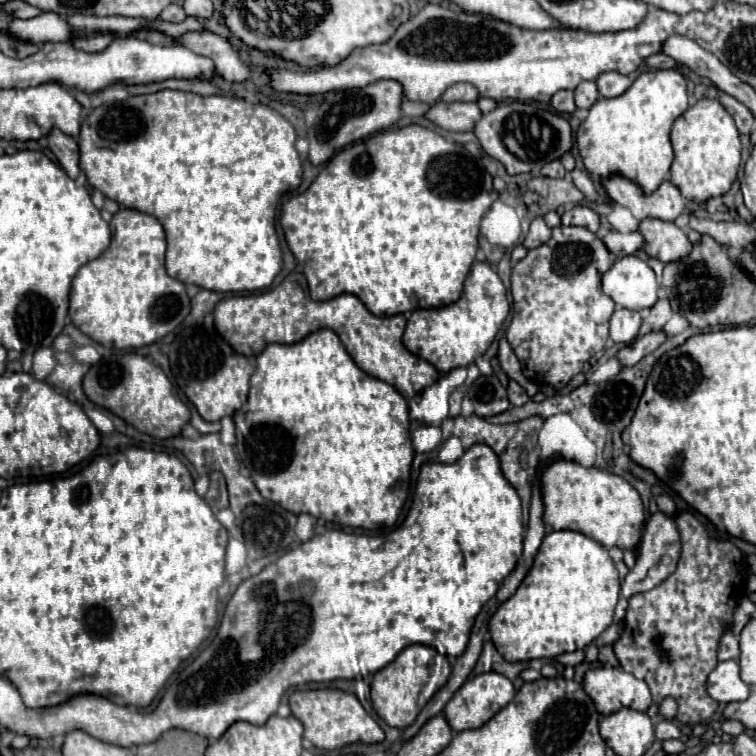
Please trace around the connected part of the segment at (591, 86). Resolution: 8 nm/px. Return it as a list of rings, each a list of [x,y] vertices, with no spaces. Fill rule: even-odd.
[[[582,82],[576,88],[576,106],[578,108],[590,108],[596,100],[598,100],[596,82]]]

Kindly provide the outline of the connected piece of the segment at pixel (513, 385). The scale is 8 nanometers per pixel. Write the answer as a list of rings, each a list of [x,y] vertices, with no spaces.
[[[510,380],[510,384],[508,384],[508,400],[510,400],[512,406],[522,406],[522,404],[526,404],[530,398],[528,398],[526,390],[524,390],[516,380]]]

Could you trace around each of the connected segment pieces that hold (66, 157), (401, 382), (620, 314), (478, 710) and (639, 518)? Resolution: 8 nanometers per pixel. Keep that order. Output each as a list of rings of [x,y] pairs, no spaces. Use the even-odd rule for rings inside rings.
[[[52,130],[48,134],[48,146],[54,152],[54,156],[58,158],[60,166],[66,170],[66,174],[76,180],[80,174],[80,166],[78,166],[78,158],[80,158],[80,150],[78,150],[78,142],[72,136],[66,136],[60,130]]]
[[[296,272],[290,276],[268,292],[234,295],[222,298],[216,304],[214,326],[238,354],[256,356],[272,342],[294,344],[304,340],[310,332],[320,330],[322,326],[318,324],[332,324],[328,328],[340,336],[358,368],[378,380],[392,384],[406,400],[414,398],[418,392],[438,380],[438,372],[432,364],[420,360],[404,348],[402,334],[406,328],[406,318],[402,314],[378,318],[360,302],[360,298],[348,293],[325,302],[316,302],[308,296],[302,276]]]
[[[616,308],[612,318],[610,318],[610,338],[614,342],[622,342],[622,344],[630,344],[636,340],[638,330],[640,330],[640,314],[634,310],[626,310],[626,308]]]
[[[488,672],[488,674],[480,674],[472,680],[466,680],[462,684],[462,688],[450,698],[450,702],[444,708],[444,716],[448,718],[448,724],[452,726],[452,730],[462,732],[462,730],[470,730],[470,728],[480,728],[484,722],[488,722],[498,710],[502,710],[512,698],[514,698],[516,690],[512,686],[512,682],[496,672]]]
[[[554,460],[540,478],[544,490],[544,522],[554,530],[576,530],[604,548],[634,550],[640,544],[646,514],[636,488],[622,476],[600,468],[584,468],[570,460]]]

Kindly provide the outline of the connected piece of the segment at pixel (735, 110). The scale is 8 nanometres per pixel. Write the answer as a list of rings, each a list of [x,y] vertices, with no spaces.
[[[720,92],[718,100],[728,110],[728,114],[734,118],[736,128],[740,130],[740,134],[748,134],[752,130],[752,124],[754,124],[754,116],[750,114],[750,110],[744,104],[740,104],[736,98],[726,94],[726,92]]]

